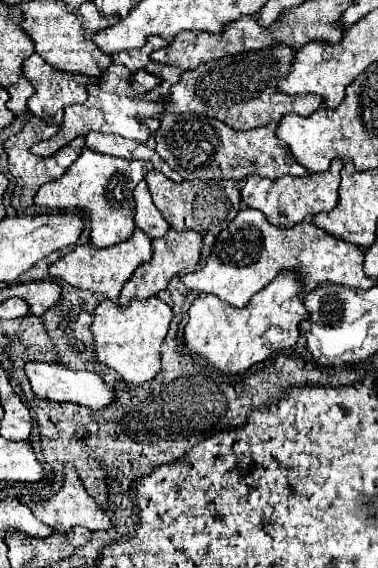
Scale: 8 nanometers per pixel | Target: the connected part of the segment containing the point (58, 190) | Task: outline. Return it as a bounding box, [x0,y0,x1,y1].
[35,147,153,247]

